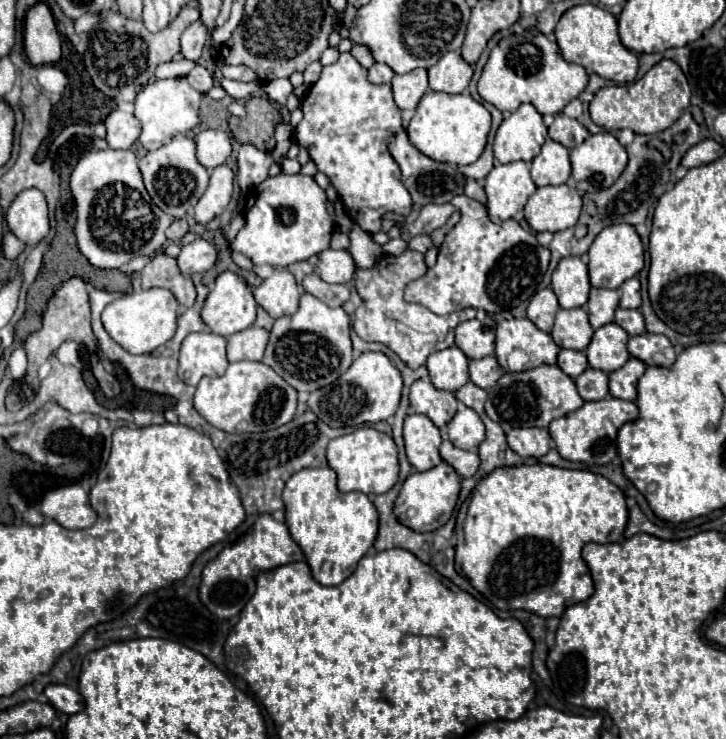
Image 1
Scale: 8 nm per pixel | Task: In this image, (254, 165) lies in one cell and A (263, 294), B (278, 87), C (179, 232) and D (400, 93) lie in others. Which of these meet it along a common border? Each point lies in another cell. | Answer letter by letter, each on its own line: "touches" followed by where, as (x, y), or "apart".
A: apart
B: apart
C: apart
D: apart

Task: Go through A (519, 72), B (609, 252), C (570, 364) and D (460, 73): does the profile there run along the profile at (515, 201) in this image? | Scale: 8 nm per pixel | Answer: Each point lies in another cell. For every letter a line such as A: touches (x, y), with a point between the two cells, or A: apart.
A: apart
B: apart
C: apart
D: apart

